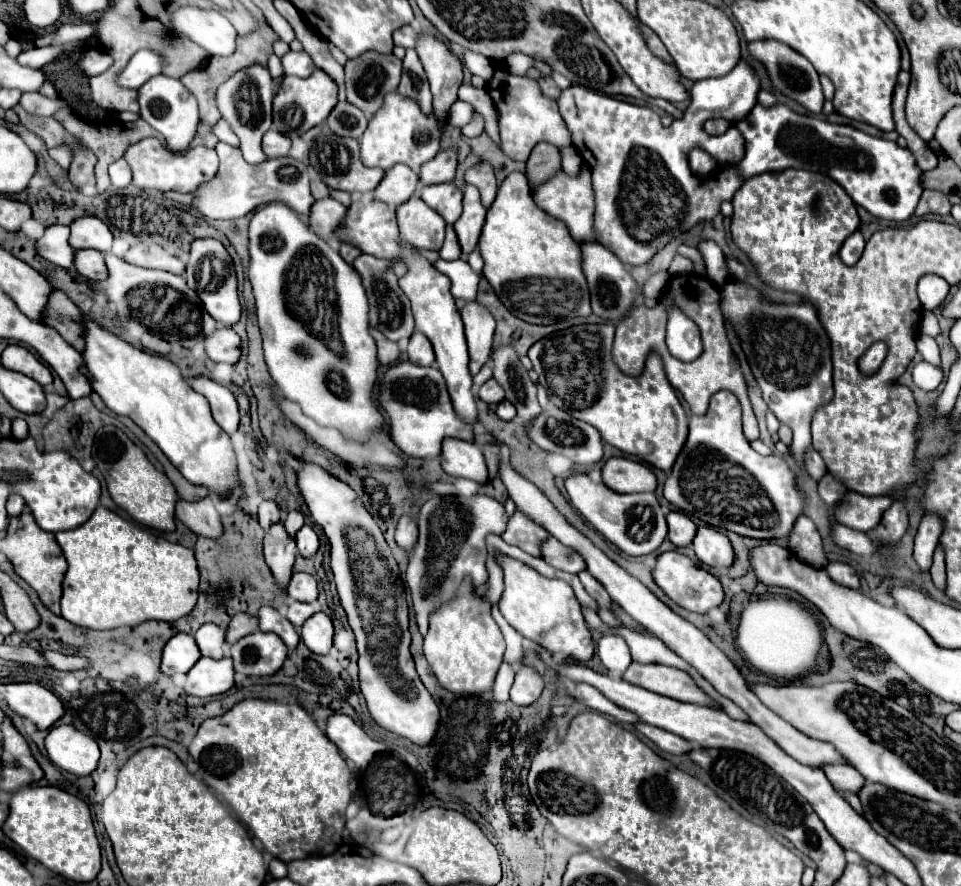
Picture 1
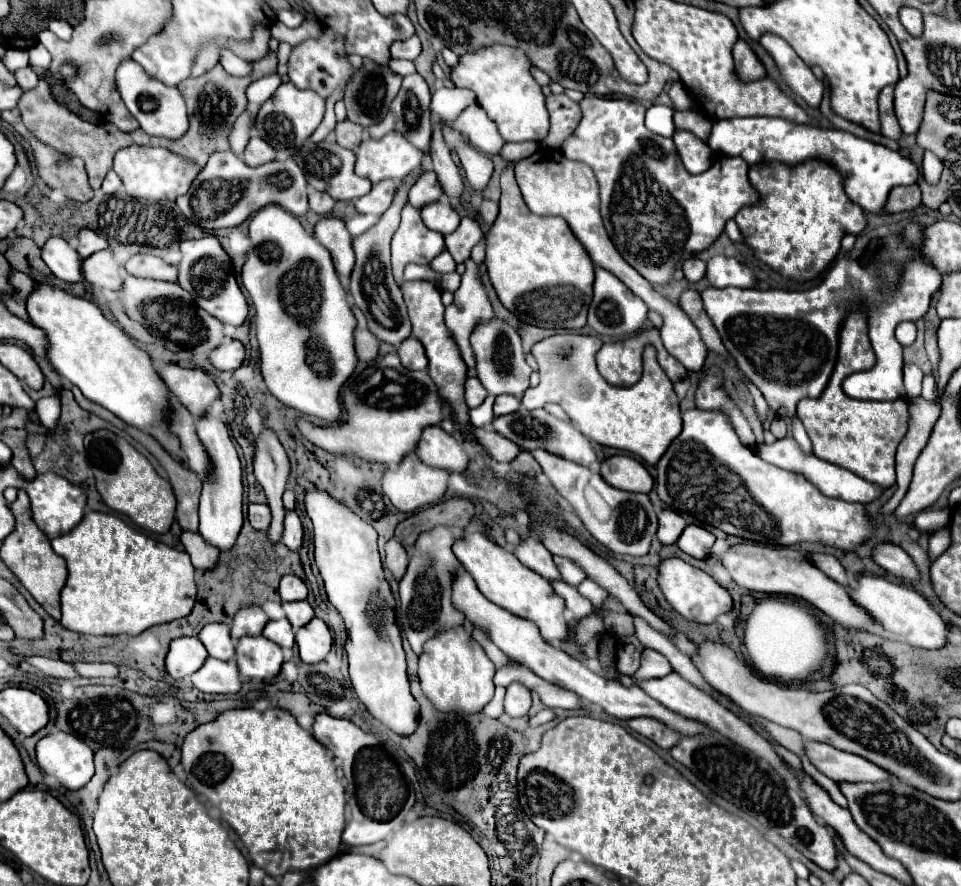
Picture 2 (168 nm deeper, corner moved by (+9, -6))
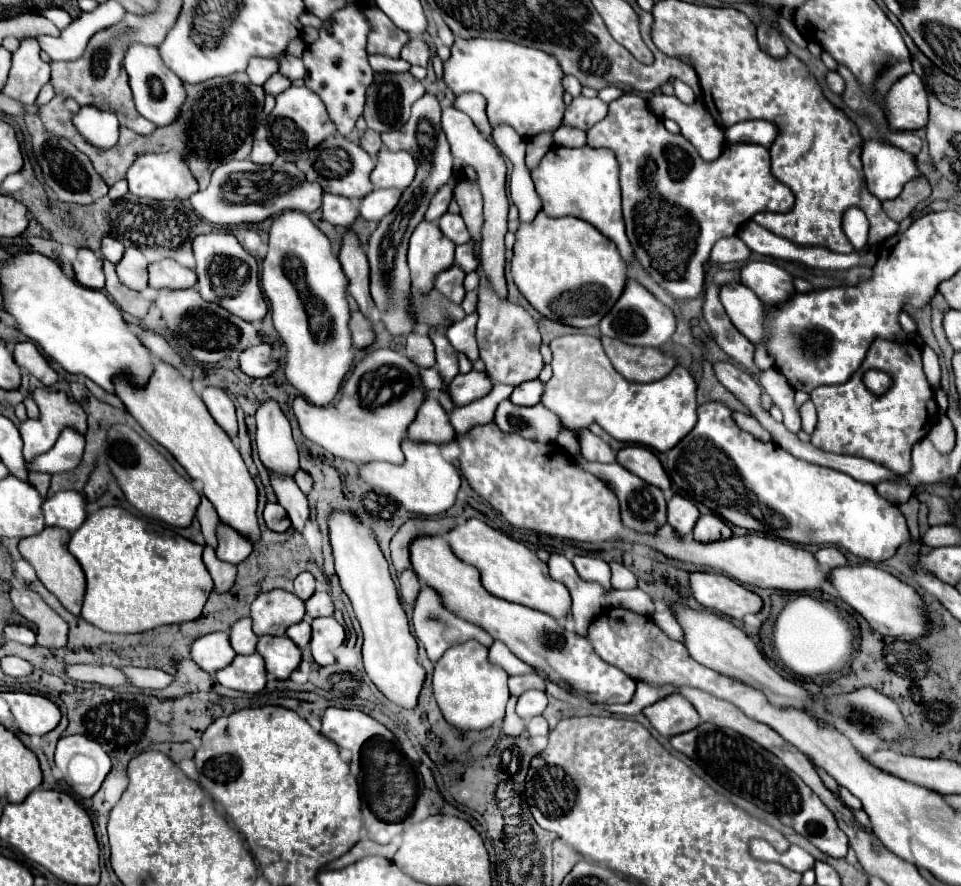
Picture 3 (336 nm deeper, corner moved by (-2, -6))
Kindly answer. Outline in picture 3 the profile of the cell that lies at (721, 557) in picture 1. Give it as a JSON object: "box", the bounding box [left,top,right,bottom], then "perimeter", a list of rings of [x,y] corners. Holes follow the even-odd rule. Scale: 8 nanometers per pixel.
{"box":[692,514,732,544],"perimeter":[[[714,514],[702,516],[702,518],[696,522],[696,528],[694,528],[692,534],[694,534],[694,540],[696,540],[696,542],[702,542],[702,544],[732,538],[730,526],[728,526],[722,518],[718,518],[718,516],[714,516]]]}

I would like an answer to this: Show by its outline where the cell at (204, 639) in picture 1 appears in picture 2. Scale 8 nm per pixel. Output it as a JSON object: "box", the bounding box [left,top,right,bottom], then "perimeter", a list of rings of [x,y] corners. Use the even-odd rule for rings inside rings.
{"box":[199,624,235,660],"perimeter":[[[207,624],[199,632],[199,640],[203,642],[211,658],[231,660],[235,656],[235,642],[231,640],[227,624]]]}

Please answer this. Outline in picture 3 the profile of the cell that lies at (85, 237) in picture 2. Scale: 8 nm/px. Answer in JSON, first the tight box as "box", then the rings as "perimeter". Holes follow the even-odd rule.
{"box":[100,238,124,264],"perimeter":[[[102,238],[102,244],[100,244],[100,256],[104,256],[108,262],[112,262],[112,264],[116,264],[120,258],[122,258],[122,252],[124,252],[124,246],[118,242],[118,240],[114,240],[114,238]]]}

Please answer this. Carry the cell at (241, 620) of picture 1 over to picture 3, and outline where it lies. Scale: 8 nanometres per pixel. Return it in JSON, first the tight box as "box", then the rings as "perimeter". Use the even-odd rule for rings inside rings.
{"box":[250,590,304,636],"perimeter":[[[272,590],[254,600],[250,618],[256,636],[282,636],[290,624],[304,618],[304,602],[290,592]]]}

